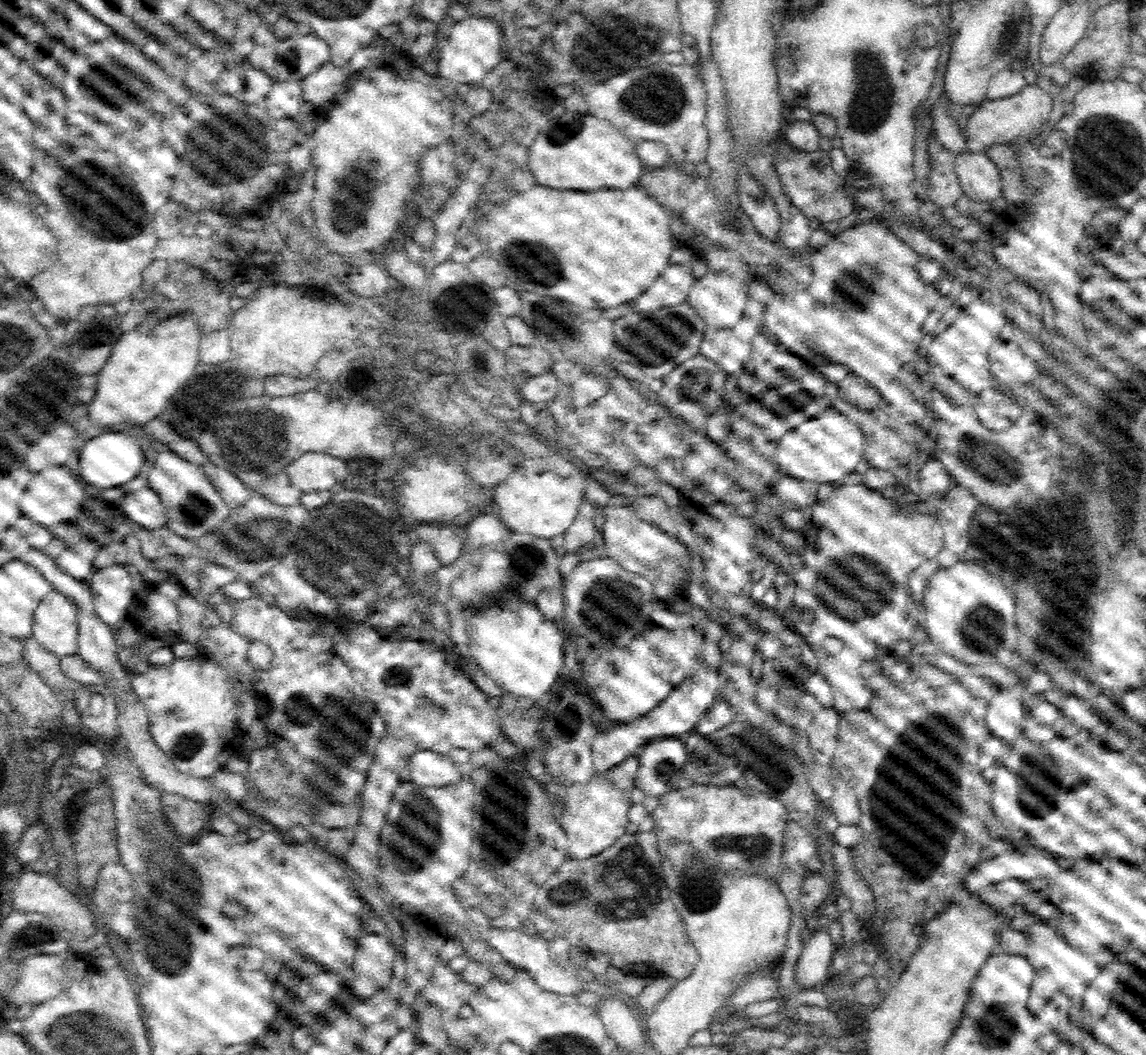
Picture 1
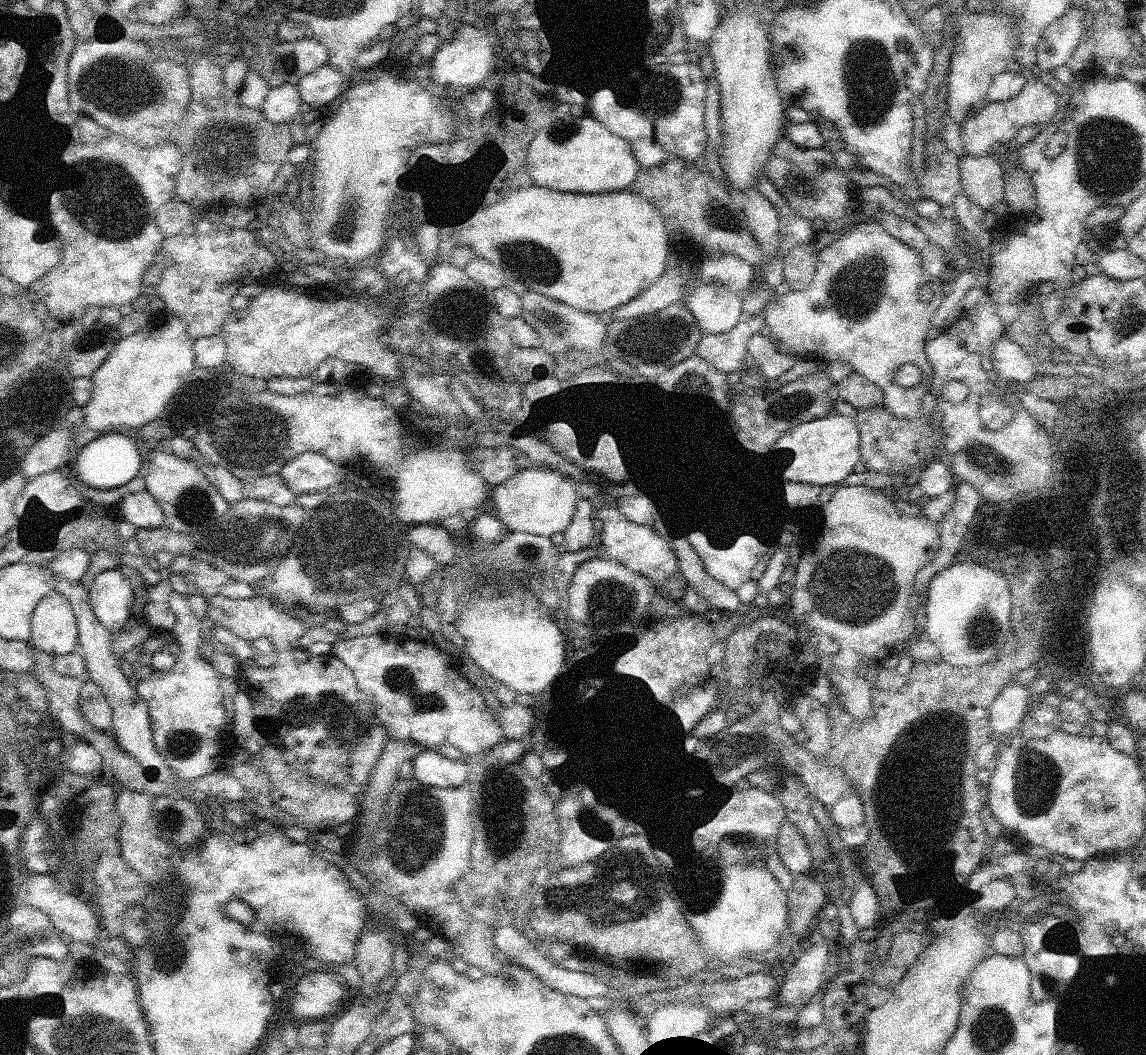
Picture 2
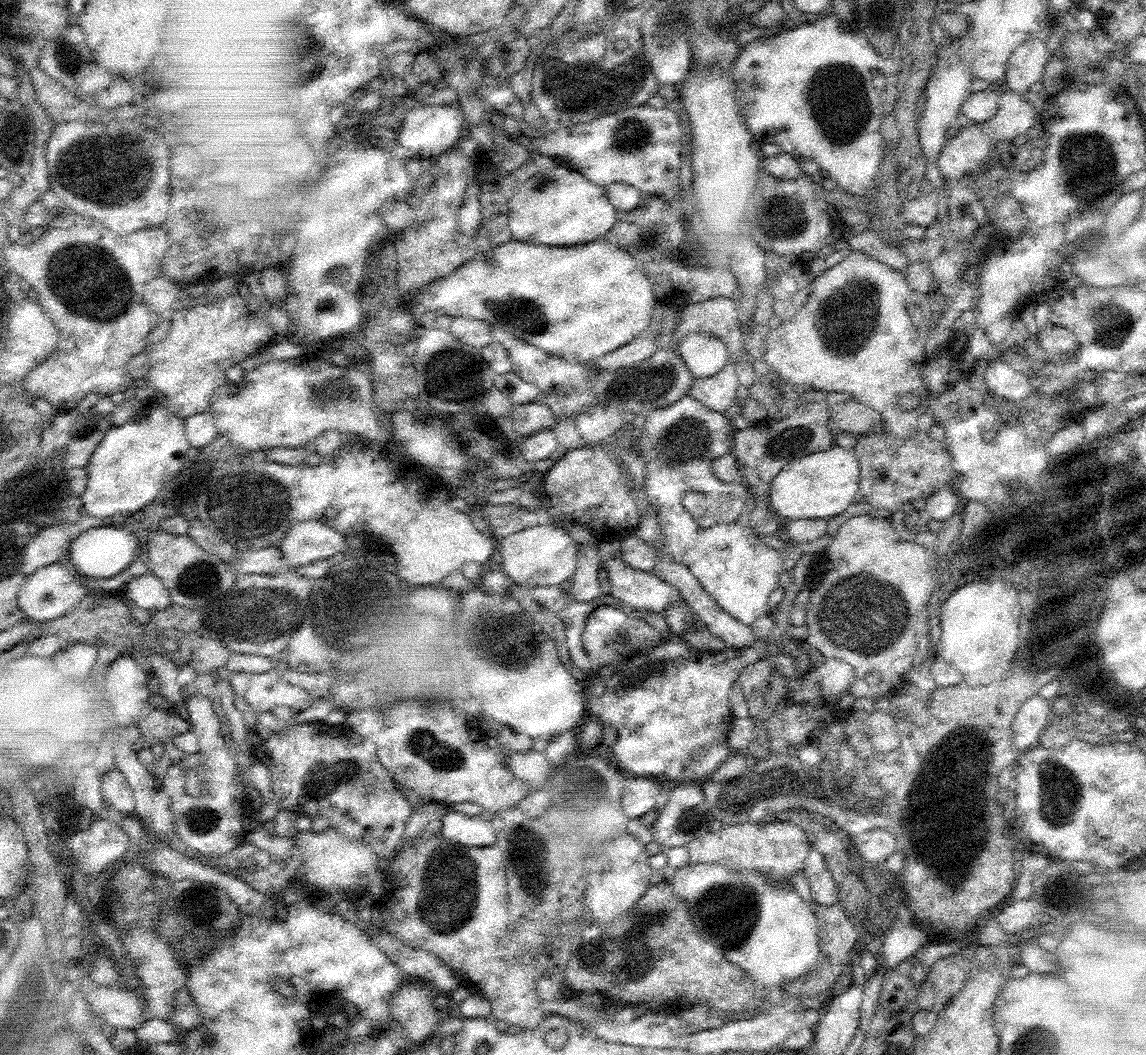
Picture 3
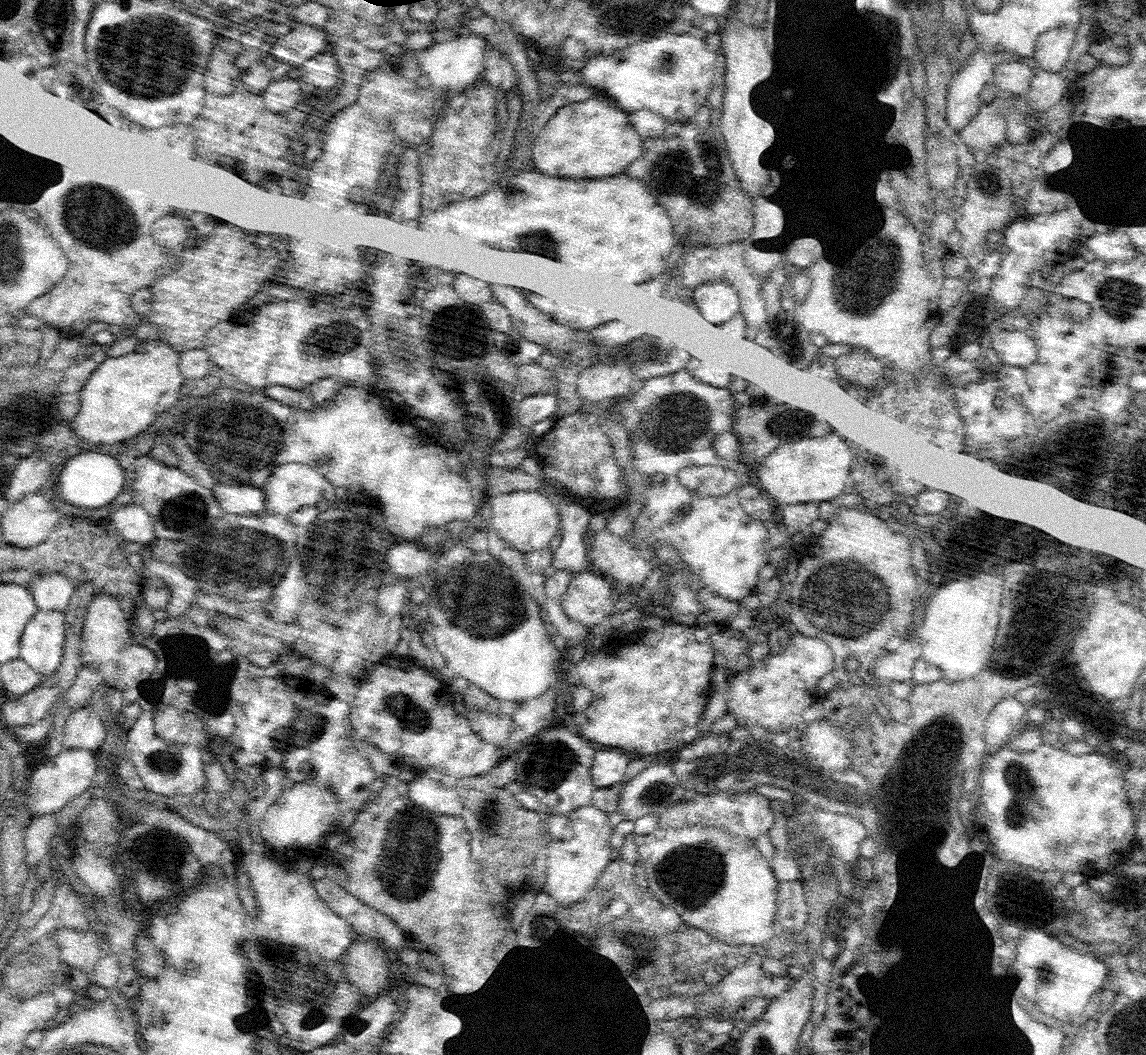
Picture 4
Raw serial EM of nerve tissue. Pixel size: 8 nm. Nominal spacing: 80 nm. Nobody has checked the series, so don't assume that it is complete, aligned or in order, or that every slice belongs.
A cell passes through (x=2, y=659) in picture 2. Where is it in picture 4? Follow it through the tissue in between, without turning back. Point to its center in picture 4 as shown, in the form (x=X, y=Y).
(x=17, y=677)

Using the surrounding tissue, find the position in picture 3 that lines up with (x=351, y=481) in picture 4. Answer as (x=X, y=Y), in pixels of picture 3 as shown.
(x=361, y=532)

